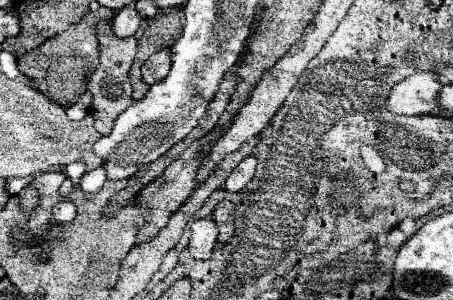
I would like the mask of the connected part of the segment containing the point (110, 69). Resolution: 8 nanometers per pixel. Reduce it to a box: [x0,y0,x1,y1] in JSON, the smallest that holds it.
[88,22,136,134]

